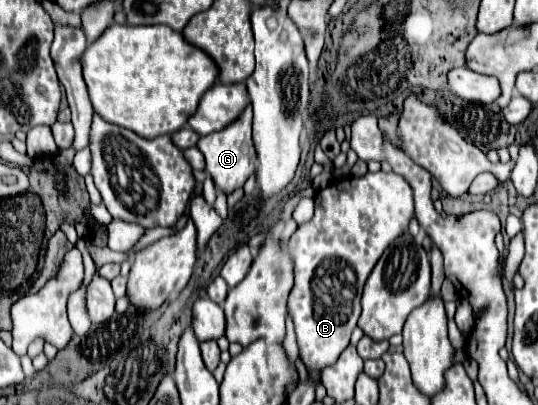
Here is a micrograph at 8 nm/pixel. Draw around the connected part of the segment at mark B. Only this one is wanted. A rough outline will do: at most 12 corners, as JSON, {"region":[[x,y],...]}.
{"region":[[390,172],[316,192],[288,240],[306,368],[350,344],[374,264],[414,216]]}

